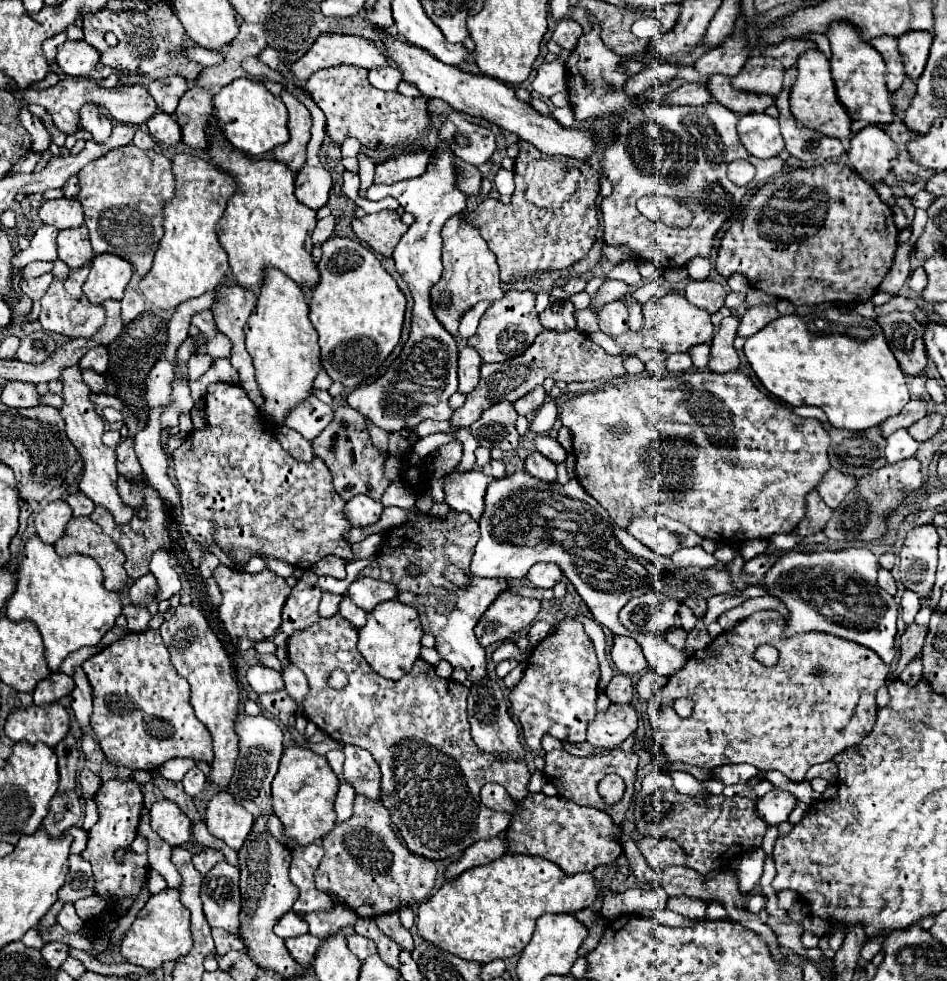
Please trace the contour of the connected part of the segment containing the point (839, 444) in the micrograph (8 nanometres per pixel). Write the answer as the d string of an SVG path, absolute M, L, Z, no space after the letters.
M878 427L866 429L862 433L848 429L830 429L828 435L832 439L828 457L834 469L860 479L886 465L886 459L882 457L884 437L880 435Z

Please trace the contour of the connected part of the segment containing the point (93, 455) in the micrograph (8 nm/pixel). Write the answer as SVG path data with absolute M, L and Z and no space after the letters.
M66 367L62 369L60 381L64 385L62 389L62 399L64 405L60 407L62 419L64 419L64 429L66 435L70 439L70 443L78 449L82 461L84 461L84 471L82 471L82 479L80 479L80 491L84 495L88 495L96 505L106 507L116 523L128 523L132 519L132 509L126 507L120 501L120 495L116 493L116 479L118 479L118 471L116 471L116 447L108 447L102 443L102 433L104 433L104 421L102 417L96 413L94 403L90 401L90 387L82 381L82 373L80 367Z

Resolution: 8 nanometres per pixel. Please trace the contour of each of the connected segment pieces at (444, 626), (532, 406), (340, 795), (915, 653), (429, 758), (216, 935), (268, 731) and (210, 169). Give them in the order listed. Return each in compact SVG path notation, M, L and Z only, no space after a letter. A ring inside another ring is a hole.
M414 509L412 519L384 531L384 541L376 555L376 561L360 571L360 577L374 577L394 583L396 589L402 591L402 603L414 605L414 609L418 611L422 629L436 637L436 651L452 667L466 669L470 681L480 681L486 677L486 653L474 637L474 627L484 611L490 607L490 603L508 589L508 581L472 575L472 583L466 589L458 589L442 577L442 571L448 565L470 571L470 559L474 555L474 545L478 537L478 521L474 521L470 513L450 511L444 519L438 519ZM410 561L418 561L418 567L422 567L420 577L406 575L406 567Z
M540 385L538 389L532 389L530 393L526 393L526 397L520 397L518 401L514 401L514 409L518 415L526 417L526 415L532 415L534 411L538 411L542 407L544 399L546 399L546 391Z
M340 779L340 785L338 785L338 793L336 793L336 815L338 815L338 821L346 821L350 815L352 815L352 801L354 801L356 793L354 793L354 787L348 787L346 781Z
M916 623L906 627L904 635L900 637L900 661L898 661L898 667L894 671L894 677L898 677L912 659L920 657L922 645L924 645L924 637L926 637L926 629L918 627Z
M340 615L330 619L320 619L318 623L310 625L310 629L298 631L288 639L288 661L294 663L308 679L310 691L304 697L302 713L308 721L318 725L328 737L358 745L372 753L374 761L382 771L380 779L380 801L390 811L392 823L398 827L406 847L432 861L452 859L462 855L466 847L480 839L498 837L510 825L510 817L506 813L496 813L482 805L480 789L486 783L502 785L514 801L522 801L528 791L526 783L530 781L530 773L524 761L508 763L490 759L488 753L482 753L478 745L474 745L470 735L470 723L466 719L466 697L468 689L452 679L440 679L430 663L418 659L410 673L406 673L400 681L390 681L380 677L366 661L360 657L356 649L358 631ZM342 669L348 673L348 685L342 691L332 689L326 683L330 671Z
M212 929L212 939L214 939L218 955L226 955L228 951L244 949L244 943L236 935L228 933L226 929Z
M238 713L236 717L236 733L240 737L240 755L236 759L234 777L230 781L230 793L234 799L252 815L272 815L272 795L270 795L270 783L278 771L278 763L284 751L284 733L278 723L268 719L266 715L246 715Z
M186 153L172 159L172 173L176 189L174 197L164 205L164 237L156 249L150 273L140 281L142 295L160 309L176 309L192 297L214 291L230 271L228 255L216 237L216 223L236 189L234 179L208 161Z

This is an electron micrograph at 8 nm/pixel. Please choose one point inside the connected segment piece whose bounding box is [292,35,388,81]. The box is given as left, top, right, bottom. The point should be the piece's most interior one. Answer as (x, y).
(331, 50)

